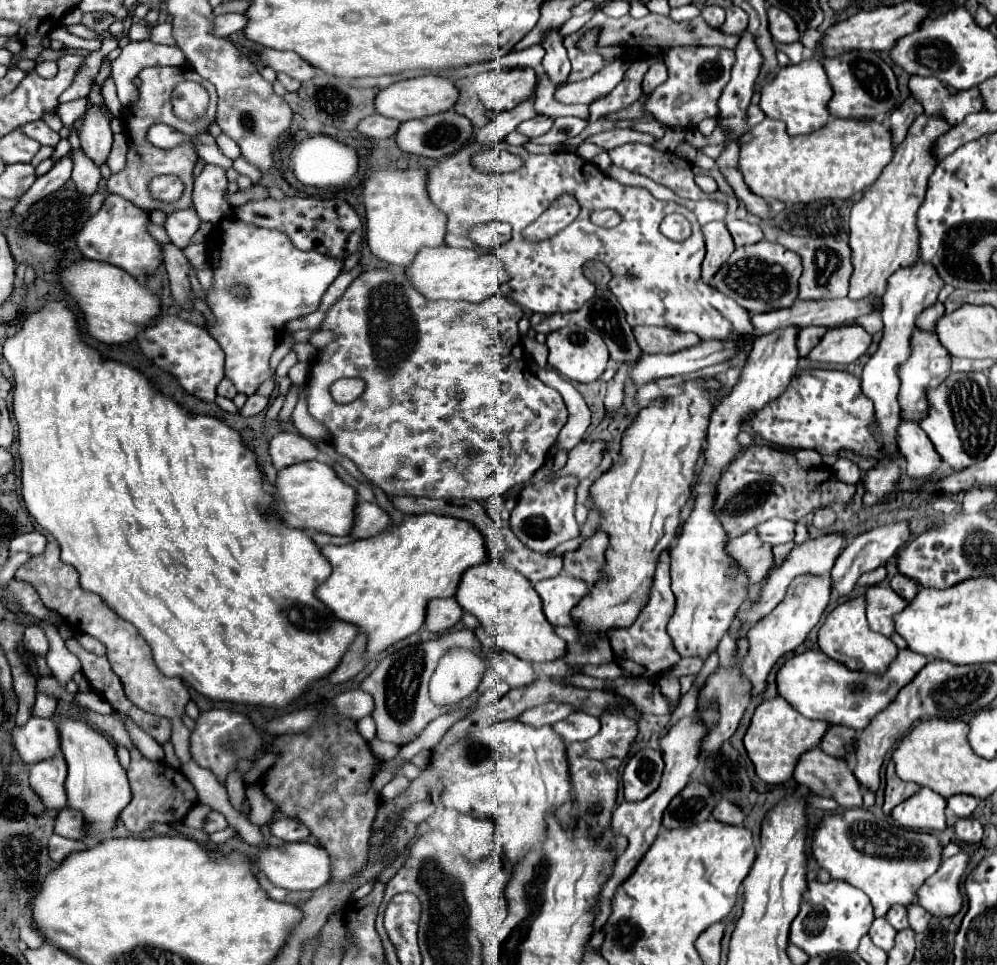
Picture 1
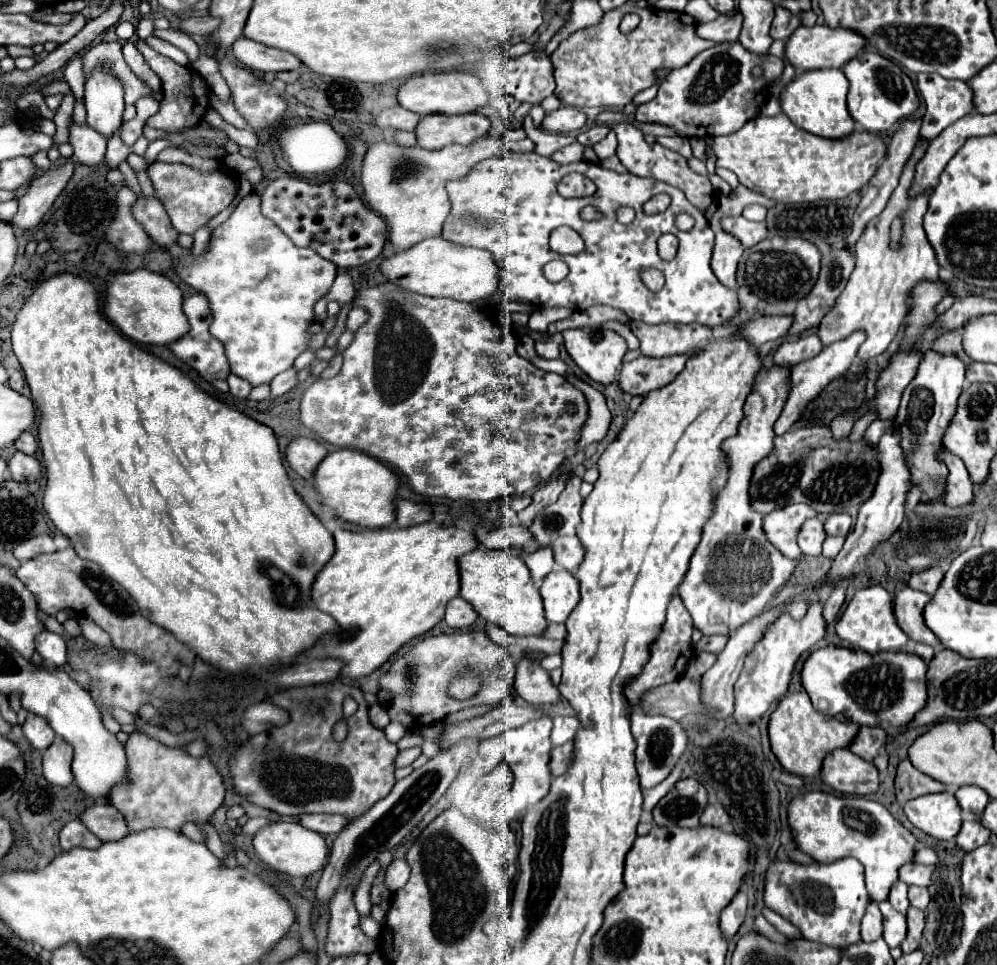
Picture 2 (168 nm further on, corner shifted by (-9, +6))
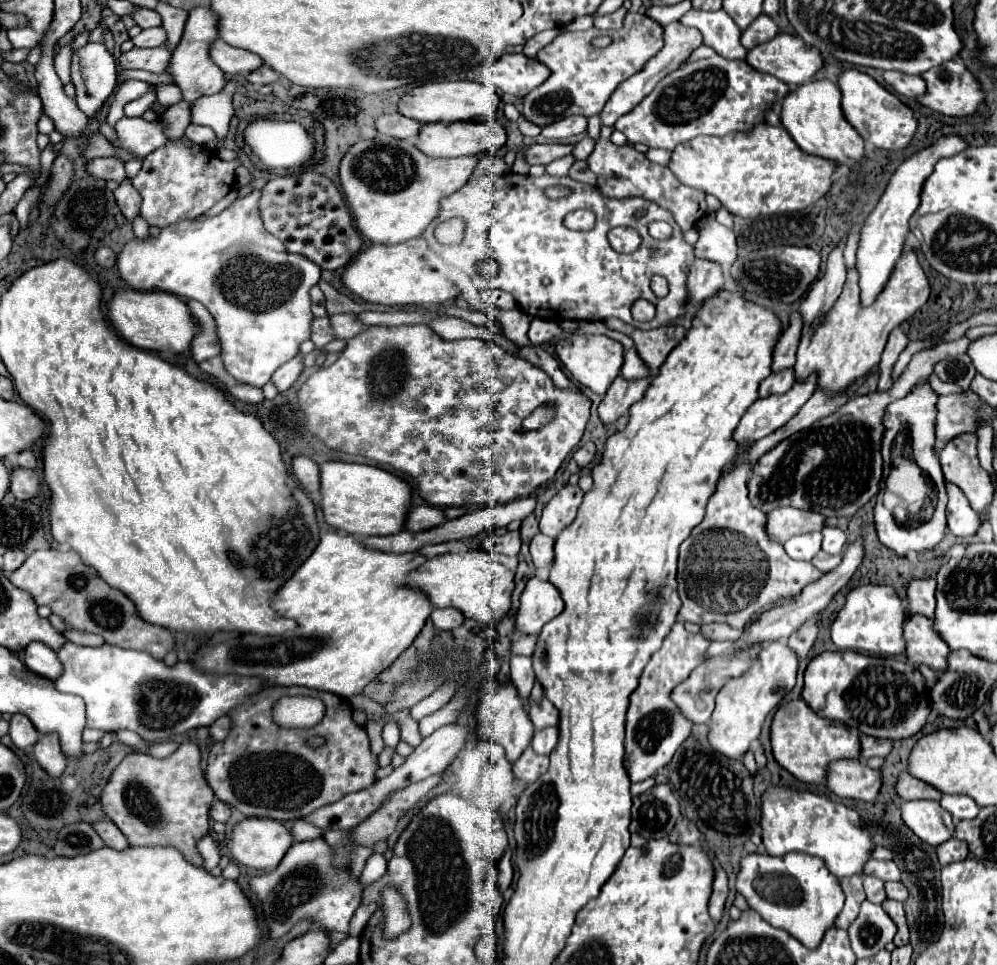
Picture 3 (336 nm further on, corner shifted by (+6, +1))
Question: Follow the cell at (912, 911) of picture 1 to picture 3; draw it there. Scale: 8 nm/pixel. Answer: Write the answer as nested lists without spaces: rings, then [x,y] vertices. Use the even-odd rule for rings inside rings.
[[[885,882],[885,892],[887,892],[887,898],[899,900],[899,902],[903,902],[907,898],[907,890],[901,882]]]

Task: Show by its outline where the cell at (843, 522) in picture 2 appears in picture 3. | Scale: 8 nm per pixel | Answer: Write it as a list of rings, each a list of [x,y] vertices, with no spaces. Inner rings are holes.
[[[825,526],[823,528],[823,550],[827,554],[841,554],[843,548],[845,548],[845,532],[839,530],[839,528],[833,528],[833,526]]]

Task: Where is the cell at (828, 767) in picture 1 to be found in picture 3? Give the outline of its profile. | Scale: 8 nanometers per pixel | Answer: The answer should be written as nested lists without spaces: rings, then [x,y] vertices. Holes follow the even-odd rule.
[[[837,760],[829,766],[827,786],[841,798],[869,802],[881,790],[881,770],[873,770],[859,760]]]

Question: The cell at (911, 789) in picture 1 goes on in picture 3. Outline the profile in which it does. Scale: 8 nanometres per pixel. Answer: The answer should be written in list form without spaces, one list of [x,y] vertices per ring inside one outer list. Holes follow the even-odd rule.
[[[903,772],[903,774],[899,776],[897,794],[899,794],[903,800],[919,800],[919,798],[925,798],[925,800],[941,800],[941,796],[943,796],[937,788],[929,786],[929,784],[923,782],[923,780],[913,778],[909,772]]]

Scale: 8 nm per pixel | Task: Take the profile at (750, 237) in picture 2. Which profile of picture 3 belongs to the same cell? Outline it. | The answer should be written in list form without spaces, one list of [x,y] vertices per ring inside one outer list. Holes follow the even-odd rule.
[[[715,214],[707,216],[699,240],[695,244],[695,258],[711,260],[715,264],[731,266],[737,258],[737,242],[733,230],[721,226],[715,220]]]

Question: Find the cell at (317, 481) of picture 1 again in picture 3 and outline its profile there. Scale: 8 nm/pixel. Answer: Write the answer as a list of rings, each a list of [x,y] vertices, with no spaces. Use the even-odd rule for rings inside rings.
[[[347,462],[321,464],[321,508],[333,528],[343,528],[357,538],[397,534],[405,528],[409,506],[411,486],[387,470]]]

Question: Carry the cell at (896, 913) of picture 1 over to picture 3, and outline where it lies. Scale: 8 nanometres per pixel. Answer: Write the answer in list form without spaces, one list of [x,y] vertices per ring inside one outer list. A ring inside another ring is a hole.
[[[865,876],[865,894],[867,894],[867,900],[881,904],[887,898],[885,888],[883,888],[883,880],[877,880],[875,876]]]

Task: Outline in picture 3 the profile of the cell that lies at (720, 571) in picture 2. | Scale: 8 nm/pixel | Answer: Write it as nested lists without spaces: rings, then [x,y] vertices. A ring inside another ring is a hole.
[[[741,464],[717,482],[717,490],[709,498],[707,514],[703,522],[697,524],[689,534],[689,538],[681,544],[677,580],[679,580],[679,596],[683,600],[683,606],[679,616],[687,622],[695,622],[695,624],[727,622],[733,628],[745,628],[761,612],[769,610],[773,604],[777,604],[783,598],[799,596],[799,592],[807,584],[823,576],[823,572],[817,570],[811,562],[797,562],[789,558],[783,544],[769,540],[769,534],[765,532],[765,514],[753,508],[753,504],[747,498],[749,472],[751,472],[749,466]]]

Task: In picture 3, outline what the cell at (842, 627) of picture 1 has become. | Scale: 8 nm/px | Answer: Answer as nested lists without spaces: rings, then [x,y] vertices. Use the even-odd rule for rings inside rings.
[[[857,586],[849,592],[843,610],[837,614],[831,626],[831,640],[839,650],[855,650],[877,656],[899,656],[905,654],[903,626],[909,620],[907,608],[891,586]]]

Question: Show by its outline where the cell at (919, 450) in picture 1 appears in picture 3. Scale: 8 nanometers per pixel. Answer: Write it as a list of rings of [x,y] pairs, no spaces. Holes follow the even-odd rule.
[[[947,484],[947,496],[949,496],[949,504],[947,504],[947,526],[949,526],[949,530],[959,538],[973,536],[981,528],[979,514],[973,512],[965,494],[957,486]]]

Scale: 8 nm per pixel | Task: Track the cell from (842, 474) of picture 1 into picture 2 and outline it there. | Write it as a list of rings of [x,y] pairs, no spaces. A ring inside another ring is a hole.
[[[877,419],[870,424],[864,434],[866,442],[871,447],[877,447],[882,435],[886,432],[886,429],[892,427],[892,421],[882,421]]]

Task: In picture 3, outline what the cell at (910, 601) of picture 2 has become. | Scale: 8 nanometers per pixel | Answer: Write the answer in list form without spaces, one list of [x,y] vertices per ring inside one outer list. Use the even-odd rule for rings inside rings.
[[[911,614],[911,620],[905,624],[905,642],[907,642],[907,662],[913,666],[927,664],[935,672],[945,672],[949,646],[937,632],[933,632],[933,620]]]

